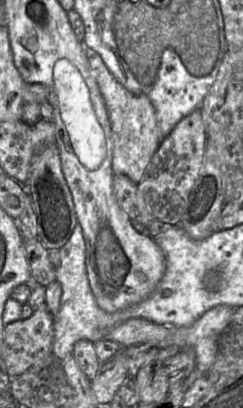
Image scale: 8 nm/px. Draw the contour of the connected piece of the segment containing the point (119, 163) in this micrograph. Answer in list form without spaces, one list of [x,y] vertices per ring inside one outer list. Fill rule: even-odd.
[[[88,51],[88,62],[103,96],[113,137],[112,171],[114,176],[126,175],[138,183],[162,141],[155,109],[145,95],[134,95],[124,88],[106,68],[102,58]]]

